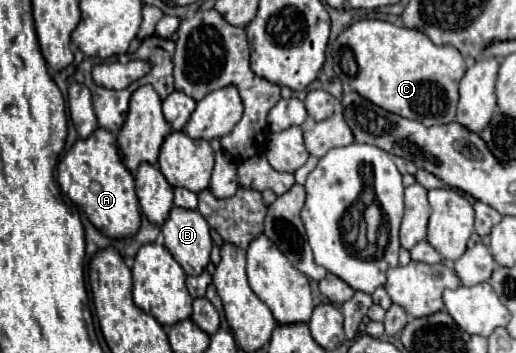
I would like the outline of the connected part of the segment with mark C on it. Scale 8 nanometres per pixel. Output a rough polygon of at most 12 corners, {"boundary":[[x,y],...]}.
{"boundary":[[384,20],[332,44],[362,98],[424,126],[454,122],[456,48]]}

